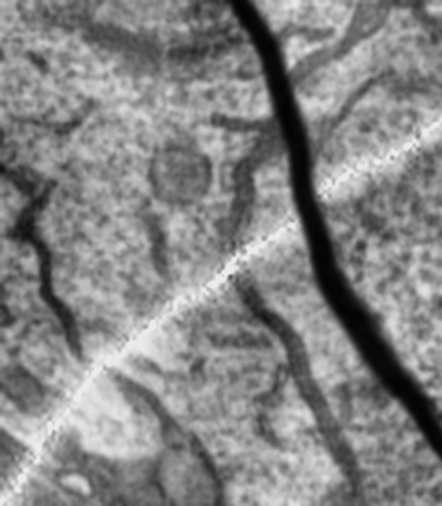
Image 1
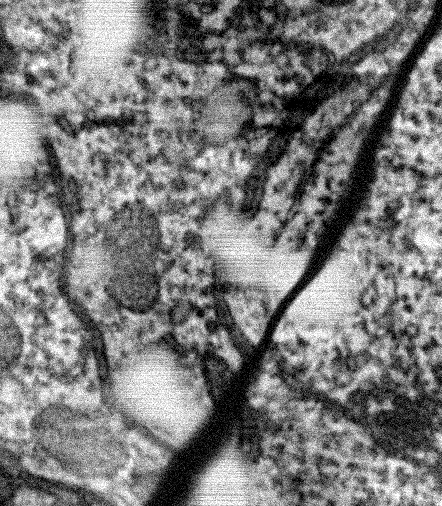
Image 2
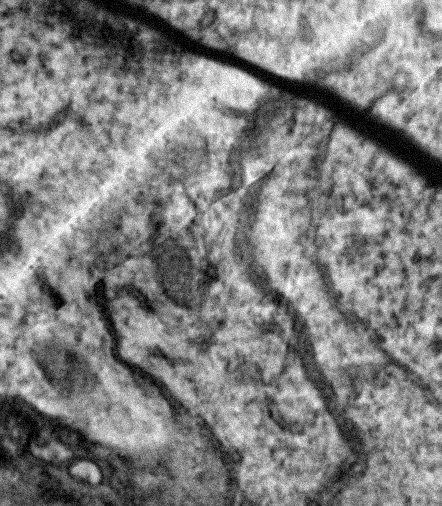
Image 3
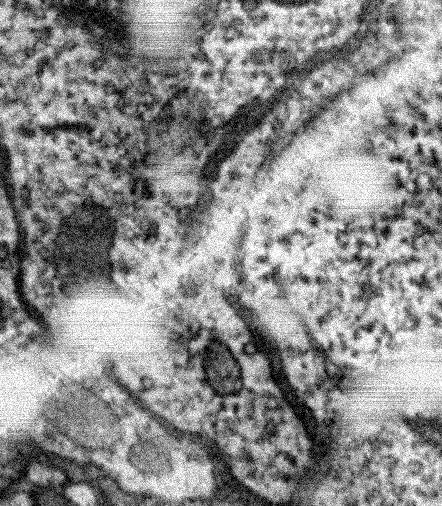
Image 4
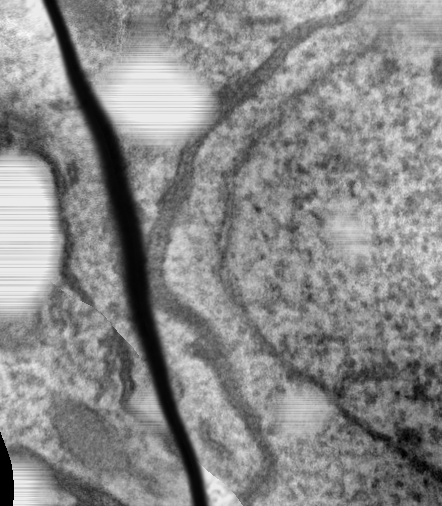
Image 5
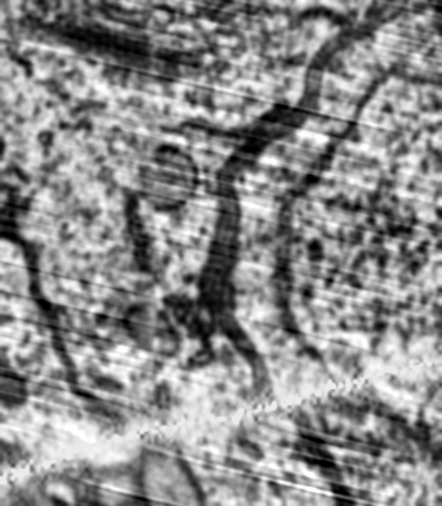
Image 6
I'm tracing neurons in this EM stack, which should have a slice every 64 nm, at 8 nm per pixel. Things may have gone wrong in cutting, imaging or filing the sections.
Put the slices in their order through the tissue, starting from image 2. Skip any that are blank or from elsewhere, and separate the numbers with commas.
2, 4, 5, 3, 1, 6

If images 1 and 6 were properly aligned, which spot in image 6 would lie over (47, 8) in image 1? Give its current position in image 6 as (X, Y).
(31, 10)

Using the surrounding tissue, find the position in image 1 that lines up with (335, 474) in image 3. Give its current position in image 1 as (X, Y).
(325, 493)

